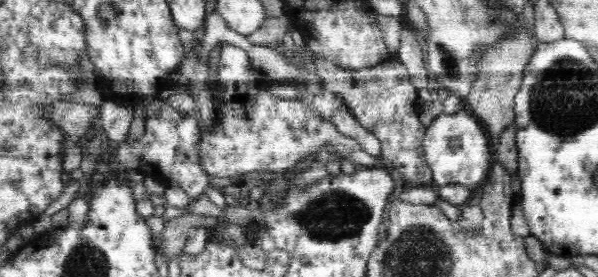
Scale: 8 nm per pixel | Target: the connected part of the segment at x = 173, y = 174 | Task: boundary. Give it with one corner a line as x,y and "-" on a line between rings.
163,106
158,115
146,117
144,120
145,131
140,139
136,139
133,143
121,142
118,148
113,151
110,162
118,163
118,167
122,167
122,169
134,169
134,171
151,177
163,185
166,185
170,180
176,181
189,197
189,203
192,203
199,195
204,193
212,178
204,172
204,168
200,164
200,158
196,153
196,143
200,141
202,131
198,116
196,114
181,114
172,107

